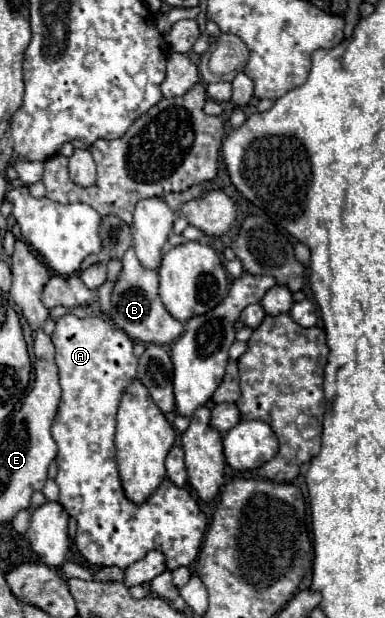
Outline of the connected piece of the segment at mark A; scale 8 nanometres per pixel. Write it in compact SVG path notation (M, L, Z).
M65 315L57 319L57 327L51 339L55 345L55 361L59 367L59 379L63 389L59 413L51 427L51 435L59 447L59 453L55 457L59 465L55 483L59 485L59 503L77 521L75 545L79 553L95 567L125 569L131 563L143 559L149 551L161 551L165 555L165 565L169 571L175 571L177 567L189 567L199 555L199 547L207 529L207 517L201 511L199 501L189 489L177 487L175 483L171 483L171 479L165 477L159 491L149 495L143 503L133 503L125 495L115 461L115 415L119 399L123 389L137 375L137 357L133 355L133 341L125 331L113 327L111 319L79 319L75 315Z

